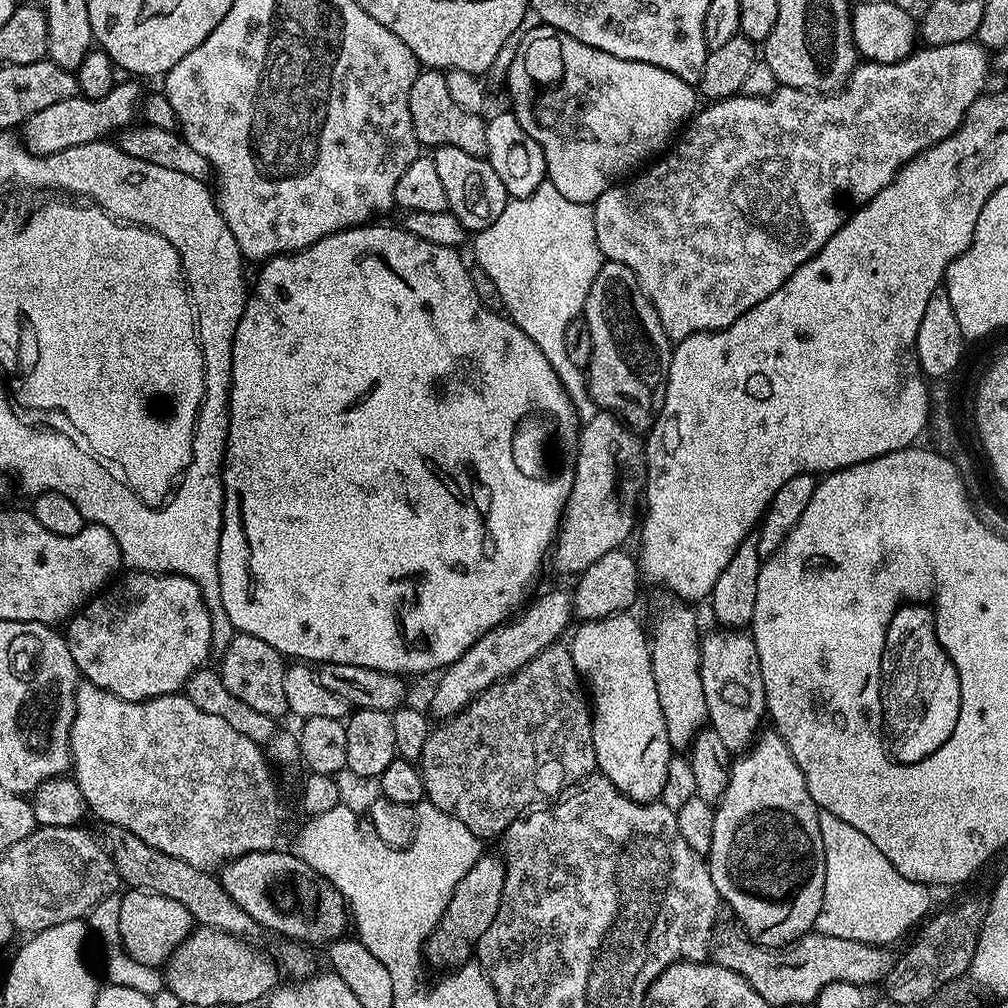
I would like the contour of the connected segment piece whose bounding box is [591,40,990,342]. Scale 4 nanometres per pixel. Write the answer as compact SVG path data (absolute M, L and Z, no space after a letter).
M972 40L943 44L937 48L924 46L913 51L906 59L893 64L857 63L855 70L848 75L844 87L837 88L835 92L808 92L805 88L780 86L765 97L737 94L726 100L709 103L709 108L701 107L687 121L686 127L679 133L678 139L671 145L667 154L661 155L655 163L645 167L639 174L613 184L591 205L594 234L600 247L600 255L605 261L613 260L634 270L642 290L658 312L658 322L662 322L662 330L666 330L669 340L679 342L690 338L690 334L718 332L721 328L733 324L739 316L746 314L754 306L758 306L758 302L770 298L770 294L774 294L774 290L778 290L778 286L782 286L782 282L786 282L786 278L790 278L790 274L794 274L798 266L802 266L811 256L818 254L822 246L826 246L828 239L844 225L853 209L870 202L870 198L874 198L878 190L887 186L898 174L898 170L906 166L906 162L913 160L919 152L942 142L942 138L954 134L954 130L958 130L960 123L964 121L966 110L985 91L988 64L990 68L989 53L982 45Z

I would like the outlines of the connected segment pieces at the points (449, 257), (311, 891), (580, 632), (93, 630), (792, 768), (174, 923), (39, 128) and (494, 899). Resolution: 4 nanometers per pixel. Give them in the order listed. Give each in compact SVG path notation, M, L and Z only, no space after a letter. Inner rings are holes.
M369 222L369 223L367 223L367 224L362 224L362 225L359 225L359 226L357 226L357 227L355 227L355 228L344 228L344 229L343 229L343 230L342 230L342 231L341 231L341 232L335 232L335 233L334 233L334 234L330 234L330 235L329 235L329 236L327 236L327 237L326 237L326 238L322 238L322 239L321 239L321 240L319 240L319 241L318 241L318 242L314 242L314 243L313 243L313 244L311 244L311 246L310 246L310 247L309 247L309 248L304 248L304 249L303 249L303 250L301 250L301 252L289 252L289 253L287 253L287 254L285 254L285 255L282 255L282 256L274 256L274 257L272 257L272 259L271 259L271 260L265 260L265 261L263 261L263 263L261 263L261 264L260 264L260 265L259 265L259 268L260 268L260 273L258 273L258 274L257 274L257 276L256 276L256 285L255 285L255 284L254 284L254 283L253 283L253 284L252 284L252 285L251 285L251 288L250 288L250 295L249 295L249 298L248 298L248 301L247 301L247 302L246 302L246 306L245 306L245 307L244 307L244 313L243 313L243 314L242 314L242 318L241 318L241 319L240 319L240 321L239 321L239 322L238 322L238 334L234 334L234 366L233 366L233 367L232 367L232 389L231 389L231 390L230 390L230 430L229 430L229 431L228 431L228 445L227 445L227 446L226 446L226 450L225 450L225 451L224 451L224 470L223 470L223 473L222 473L222 475L223 475L223 478L224 478L224 517L223 517L223 518L222 518L222 534L221 534L221 535L220 535L220 545L219 545L219 546L218 546L218 574L219 574L219 575L220 575L220 597L221 597L221 598L222 598L222 606L223 606L223 607L224 607L224 609L225 609L225 610L226 610L226 618L230 618L230 622L231 622L231 623L232 623L232 626L233 626L233 629L235 629L235 631L236 631L236 632L237 632L237 633L242 633L242 632L245 632L245 633L246 633L246 634L254 634L254 638L262 638L262 642L270 642L270 646L274 646L274 650L278 650L278 651L279 651L279 652L280 652L280 654L281 654L281 656L283 656L283 657L285 657L285 658L295 658L295 659L296 659L296 660L297 660L297 661L300 661L300 662L313 662L313 661L312 661L312 660L316 660L316 661L315 661L315 662L319 662L319 663L320 663L320 664L345 664L345 665L346 665L346 666L366 666L366 667L367 667L367 668L369 668L369 669L370 669L370 670L378 670L378 671L379 671L379 672L389 672L389 673L390 673L390 674L394 674L394 675L395 675L395 676L403 676L403 677L405 677L405 678L411 678L411 676L420 676L420 675L422 675L422 674L423 674L423 672L433 672L433 674L436 674L436 673L439 673L439 672L440 672L440 671L441 671L441 670L443 670L443 669L446 669L446 668L449 668L449 667L450 667L450 666L451 666L451 665L452 665L452 663L453 663L453 662L454 662L454 661L455 661L455 660L457 660L457 659L458 659L458 658L462 658L462 654L466 654L466 650L470 650L470 646L474 646L474 642L478 642L478 638L479 638L479 637L480 637L480 636L484 636L484 635L485 635L485 634L487 634L487 633L488 633L488 632L489 632L489 631L490 631L490 629L491 629L491 628L497 628L497 627L499 627L499 625L500 625L500 624L507 624L507 623L508 623L508 621L509 621L509 620L511 620L511 619L512 619L512 618L513 618L513 617L514 617L514 616L516 616L516 615L517 615L517 613L519 613L519 612L520 612L520 611L521 611L521 609L523 609L523 608L524 608L524 607L525 607L525 605L527 605L527 604L528 604L528 603L529 603L529 600L530 600L530 597L531 597L531 596L532 596L532 595L533 595L533 592L532 592L532 583L534 583L534 582L535 582L535 580L536 580L536 575L538 575L538 574L539 574L539 572L540 572L540 567L542 567L542 566L543 566L543 564L546 564L546 557L547 557L547 556L548 556L548 555L549 555L549 552L550 552L550 549L551 549L551 547L552 547L552 545L553 545L553 543L554 543L554 541L555 541L555 539L556 539L556 537L557 537L557 535L558 535L558 533L559 533L559 530L560 530L560 525L561 525L561 523L562 523L562 517L563 517L563 516L564 516L564 515L565 515L565 512L566 512L566 505L567 505L567 503L568 503L568 501L569 501L569 500L571 500L571 499L572 499L572 466L573 466L573 463L574 463L574 460L573 460L573 456L574 456L574 449L575 449L575 446L576 446L576 438L577 438L577 435L578 435L578 420L577 420L577 424L576 424L576 412L578 412L578 408L577 408L577 405L575 405L575 404L573 404L573 403L572 403L572 400L571 400L571 399L570 399L570 398L569 398L569 397L568 397L568 395L567 395L567 394L566 394L566 390L565 390L565 389L564 389L564 387L563 387L563 386L562 386L562 382L561 382L561 381L560 381L560 379L559 379L559 378L558 378L558 374L554 374L554 370L553 370L553 369L552 369L552 367L551 367L551 366L550 366L550 362L546 362L546 354L542 354L542 350L538 350L538 346L534 346L534 342L530 342L530 338L526 338L526 334L522 334L522 330L518 330L518 326L517 326L517 325L516 325L516 324L515 324L515 322L514 322L514 321L512 321L512 320L510 320L510 319L508 319L508 317L507 317L507 315L504 315L504 314L501 314L501 313L498 313L498 312L492 312L492 311L490 311L490 310L489 310L489 308L487 308L487 306L485 306L485 304L483 304L483 303L482 303L482 301L480 301L480 299L479 299L479 298L478 298L478 294L474 294L474 286L473 286L473 285L472 285L472 273L471 273L471 271L470 271L470 268L469 268L469 265L467 265L467 266L466 266L466 265L464 265L464 260L463 260L463 258L462 258L462 257L460 257L460 256L459 256L459 255L460 255L460 254L461 254L461 253L460 253L460 252L459 252L459 251L457 251L457 249L455 249L455 248L447 248L447 247L446 247L446 246L434 246L434 242L426 242L426 241L425 241L425 240L423 240L423 239L422 239L422 238L418 238L418 237L417 237L417 236L415 236L415 235L414 235L414 234L410 234L410 233L409 233L409 232L407 232L407 231L406 231L406 230L405 230L405 229L404 229L404 227L402 227L402 226L396 226L396 228L387 228L387 226L386 226L386 225L384 225L384 224L380 224L380 223L384 223L384 222Z
M255 852L229 860L218 872L218 883L229 900L238 902L261 929L269 928L294 942L326 946L341 939L350 926L350 913L344 897L336 888L321 880L312 867L294 852Z
M617 614L601 620L585 620L579 627L576 633L571 633L570 647L576 671L586 681L590 693L592 737L599 775L614 782L619 792L631 800L637 800L639 804L659 801L674 753L670 738L666 738L666 718L662 718L662 706L654 686L652 650L645 625L643 628L632 614Z
M135 570L129 571L127 574L129 576L122 577L123 575L121 575L111 587L93 596L75 616L67 621L68 632L66 631L66 639L70 654L76 663L76 668L87 683L98 686L102 690L110 690L110 694L114 694L123 700L149 700L155 696L170 696L179 693L187 685L190 677L199 668L205 667L207 660L204 659L210 656L212 652L212 616L209 614L206 602L202 598L202 590L194 581L185 576L137 572Z
M764 730L752 741L752 747L747 752L737 755L732 762L730 782L726 786L726 794L722 794L715 805L714 814L714 842L710 842L710 850L706 863L710 870L710 878L714 878L714 886L718 890L721 901L726 905L733 917L739 920L748 937L758 941L767 948L783 948L786 944L793 944L800 936L807 936L816 926L816 919L822 910L824 901L824 887L826 886L826 858L822 846L822 830L818 826L820 809L816 807L814 798L810 798L810 790L806 790L806 778L794 762L794 754L786 746L786 742L774 730Z
M128 890L125 893L120 896L118 906L120 944L126 954L134 958L134 962L142 962L142 966L160 968L168 963L177 946L186 937L191 936L194 921L190 910L186 910L182 902L174 902L174 898L166 898L162 894L139 890Z
M128 78L125 84L116 82L104 98L90 98L77 94L66 98L66 102L54 102L47 110L38 110L22 125L22 143L36 156L58 154L70 150L70 146L82 146L95 140L104 140L127 128L137 119L142 108L142 91L135 79Z
M482 854L470 870L454 886L454 894L438 922L438 926L424 943L424 959L427 967L455 970L473 959L476 944L486 934L490 922L494 922L494 914L498 914L498 906L502 902L502 886L504 885L504 862L499 855Z

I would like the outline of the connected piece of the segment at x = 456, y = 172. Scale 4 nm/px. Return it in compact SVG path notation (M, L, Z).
M442 146L431 153L434 166L438 166L438 175L442 186L446 190L447 211L452 212L460 219L460 224L469 233L475 234L486 230L502 214L510 199L506 186L502 186L502 178L494 174L494 166L490 166L487 159L474 154L466 154L466 150L458 150L458 146Z

